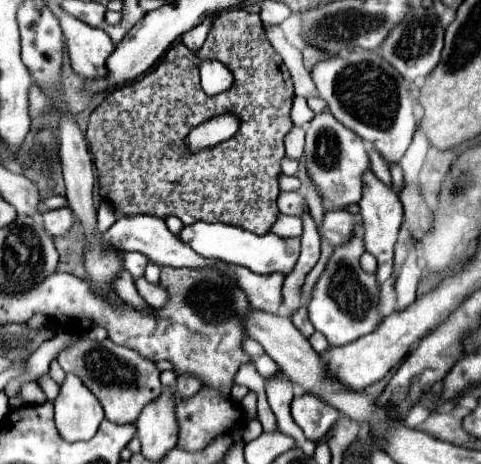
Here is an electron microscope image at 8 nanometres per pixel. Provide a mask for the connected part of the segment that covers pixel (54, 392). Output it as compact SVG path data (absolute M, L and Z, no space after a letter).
M44 375L44 377L40 377L40 387L42 387L42 391L46 393L46 397L48 397L48 401L54 401L56 397L58 397L58 391L60 391L60 387L52 381L52 377L50 375Z

